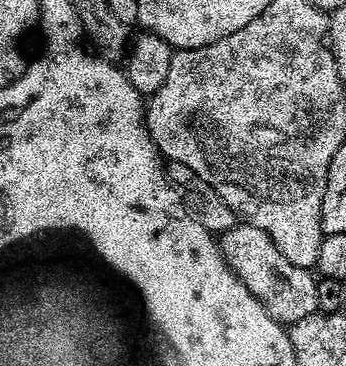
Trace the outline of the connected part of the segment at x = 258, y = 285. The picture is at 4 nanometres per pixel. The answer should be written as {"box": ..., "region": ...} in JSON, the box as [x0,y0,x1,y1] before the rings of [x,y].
{"box":[219,220,318,324],"region":[[[241,220],[219,236],[219,245],[225,263],[239,276],[239,280],[243,280],[243,284],[247,284],[249,291],[277,322],[292,324],[295,320],[303,320],[303,316],[318,313],[318,279],[314,271],[299,264],[291,264],[291,260],[287,260],[287,256],[275,248],[267,232]]]}

